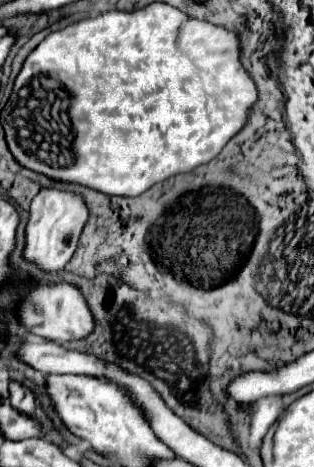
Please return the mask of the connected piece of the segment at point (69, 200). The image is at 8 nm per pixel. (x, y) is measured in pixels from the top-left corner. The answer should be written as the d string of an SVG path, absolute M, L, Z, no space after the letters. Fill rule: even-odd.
M43 188L31 202L29 220L25 226L23 258L31 264L37 264L43 272L63 270L77 248L77 238L81 234L83 224L87 222L87 216L89 216L89 212L87 212L85 202L81 200L81 196L77 196L73 192Z

